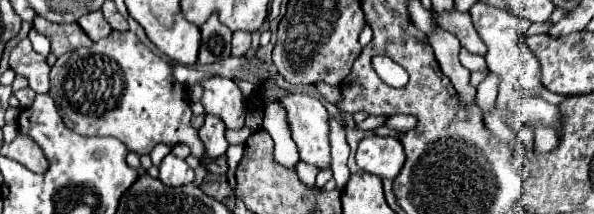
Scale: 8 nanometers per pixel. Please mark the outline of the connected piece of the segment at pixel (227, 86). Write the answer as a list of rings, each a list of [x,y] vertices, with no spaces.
[[[204,78],[200,82],[204,94],[202,94],[202,106],[206,114],[220,116],[228,128],[242,128],[244,116],[246,116],[246,100],[240,88],[230,78]]]

